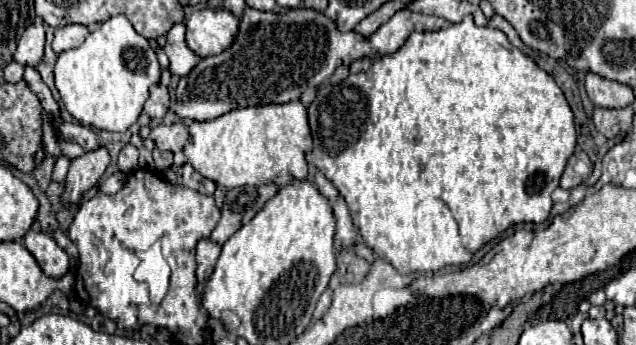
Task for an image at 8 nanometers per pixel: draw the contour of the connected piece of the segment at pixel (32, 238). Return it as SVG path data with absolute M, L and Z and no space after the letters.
M28 232L24 244L30 254L38 260L40 268L50 278L62 278L68 270L68 254L56 244L56 240L46 232Z

